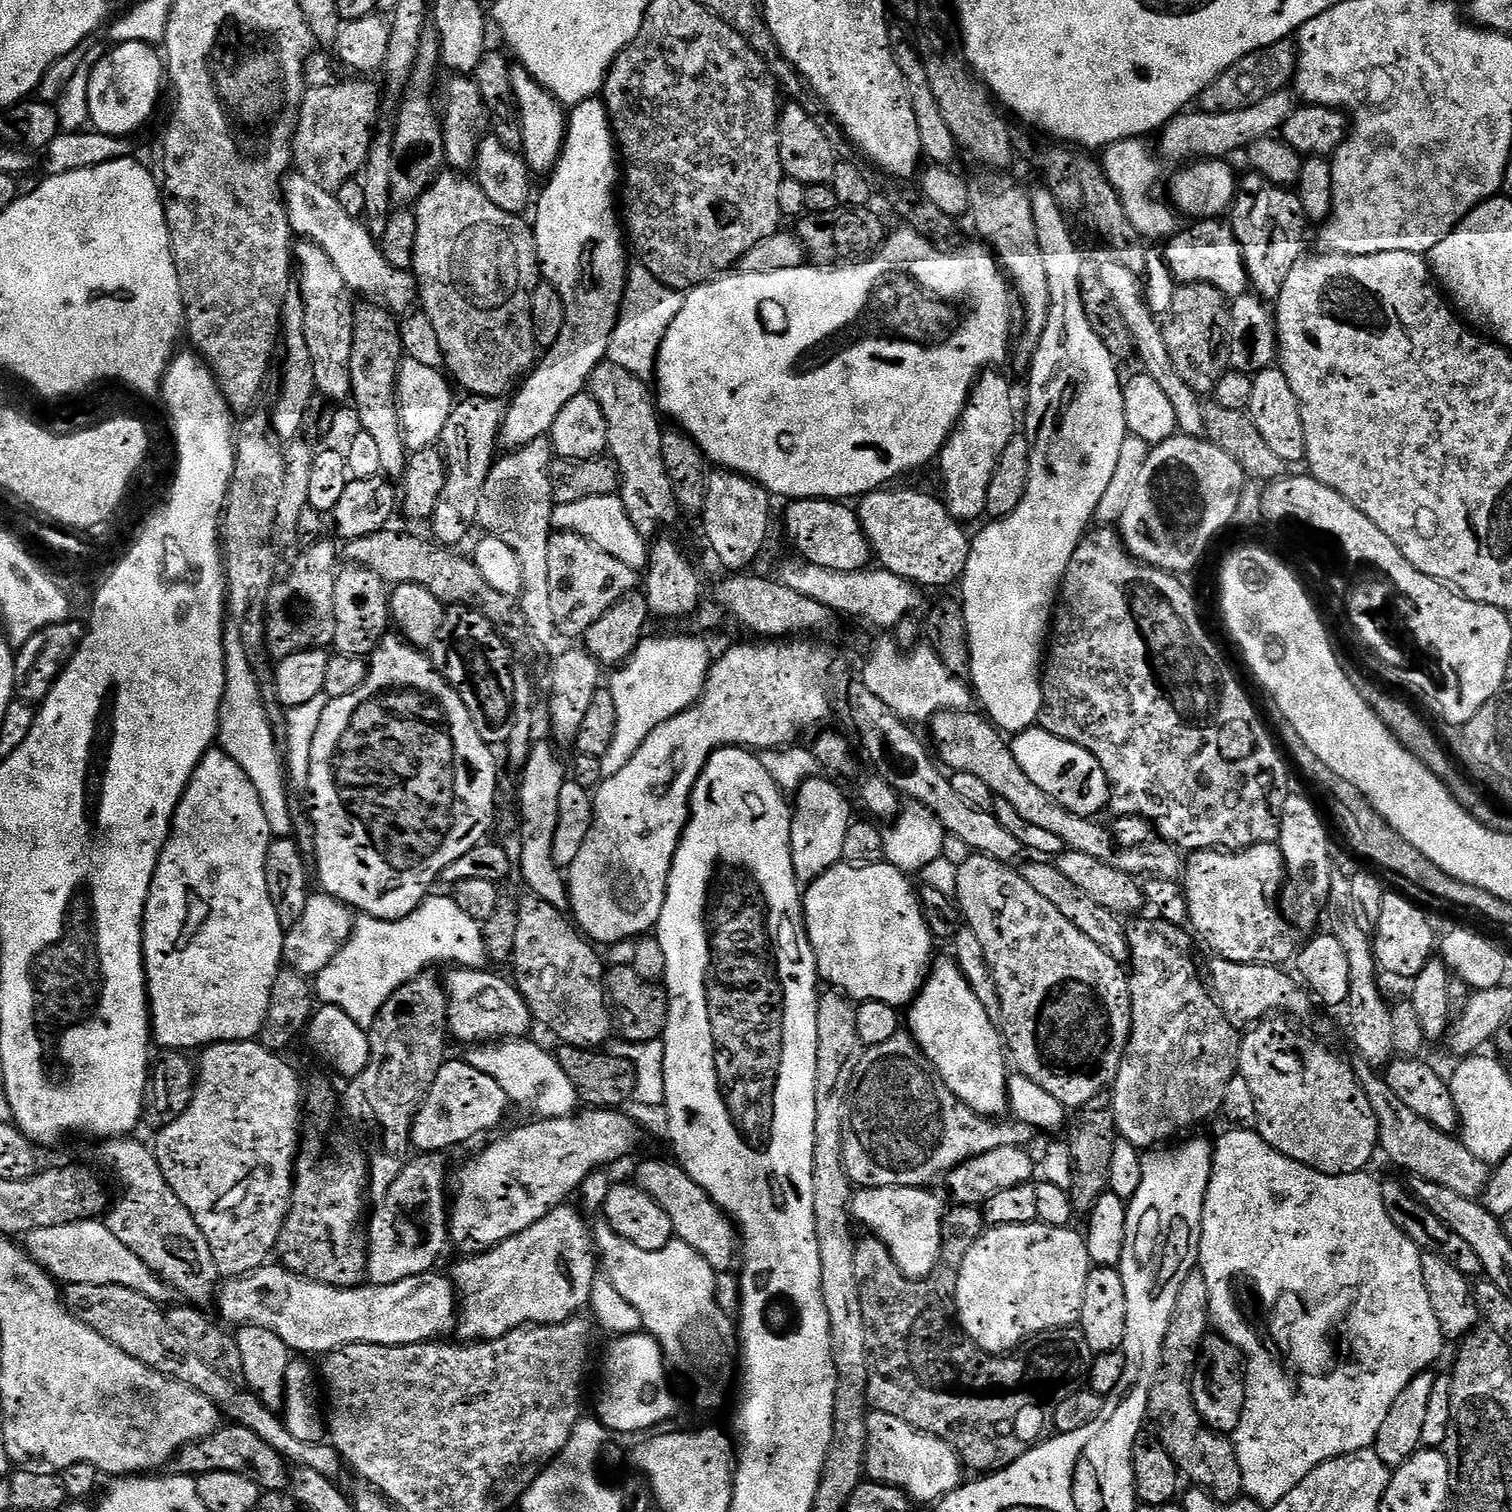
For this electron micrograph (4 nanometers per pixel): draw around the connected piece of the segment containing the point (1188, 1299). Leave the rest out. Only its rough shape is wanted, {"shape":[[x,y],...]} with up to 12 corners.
{"shape":[[1206,1278],[1174,1302],[1148,1420],[1176,1467],[1241,1499],[1235,1443],[1204,1423],[1192,1372],[1210,1332]]}

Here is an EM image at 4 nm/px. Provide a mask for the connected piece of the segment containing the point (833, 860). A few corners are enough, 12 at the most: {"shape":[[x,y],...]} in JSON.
{"shape":[[831,779],[794,793],[790,850],[807,886],[844,860],[854,819]]}

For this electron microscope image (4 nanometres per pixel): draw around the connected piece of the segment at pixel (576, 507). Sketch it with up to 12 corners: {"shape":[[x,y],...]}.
{"shape":[[619,495],[555,505],[553,529],[637,570],[650,544]]}

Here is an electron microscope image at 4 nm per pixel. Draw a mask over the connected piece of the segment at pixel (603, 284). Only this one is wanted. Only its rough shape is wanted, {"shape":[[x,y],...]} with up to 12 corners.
{"shape":[[603,99],[566,120],[534,204],[558,342],[499,447],[547,437],[604,363],[630,259]]}

